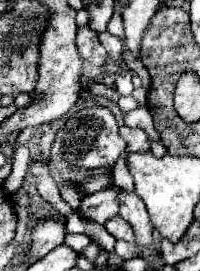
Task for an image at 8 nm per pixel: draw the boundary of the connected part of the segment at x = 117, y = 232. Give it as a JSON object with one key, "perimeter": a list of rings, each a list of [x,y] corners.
{"perimeter":[[[121,215],[113,217],[113,221],[111,221],[109,225],[105,225],[105,229],[107,229],[115,239],[125,239],[130,243],[135,243],[133,229],[129,229],[129,227],[121,221]]]}

